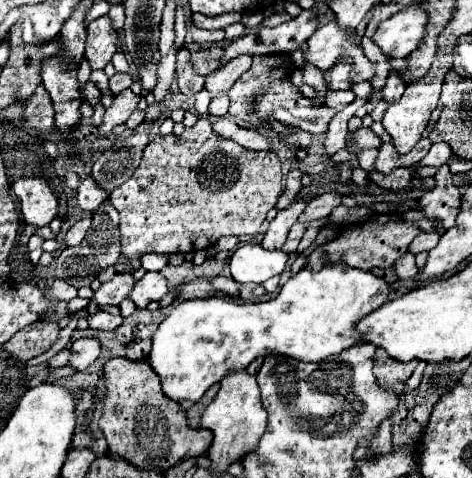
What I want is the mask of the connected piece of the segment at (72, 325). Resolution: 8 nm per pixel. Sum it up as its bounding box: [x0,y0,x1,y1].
[26,320,77,366]

